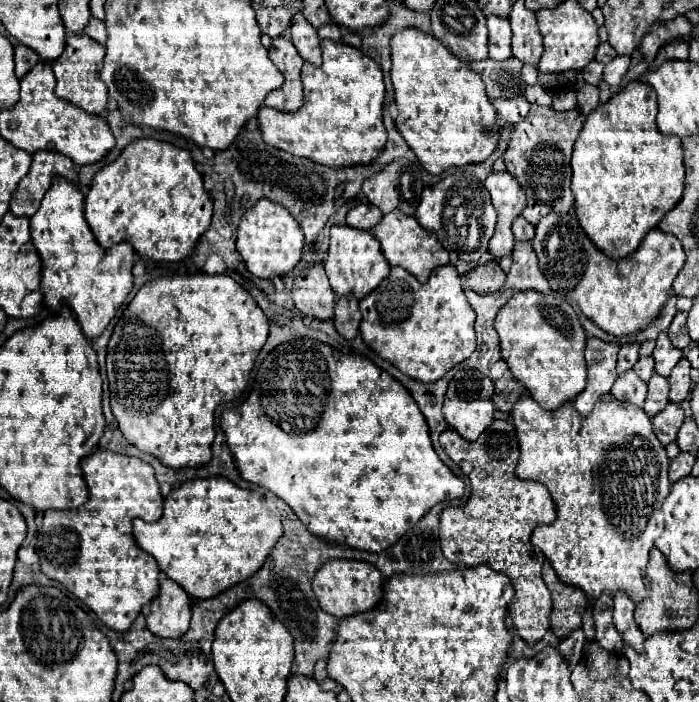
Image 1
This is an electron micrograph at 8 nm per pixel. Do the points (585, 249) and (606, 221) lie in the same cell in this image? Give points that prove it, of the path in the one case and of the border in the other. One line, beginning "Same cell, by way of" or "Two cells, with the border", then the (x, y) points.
Two cells, with the border (576, 214), (582, 229), (592, 240), (592, 243), (600, 251), (617, 260), (625, 259), (636, 251), (644, 237), (648, 234), (648, 231), (658, 226)

